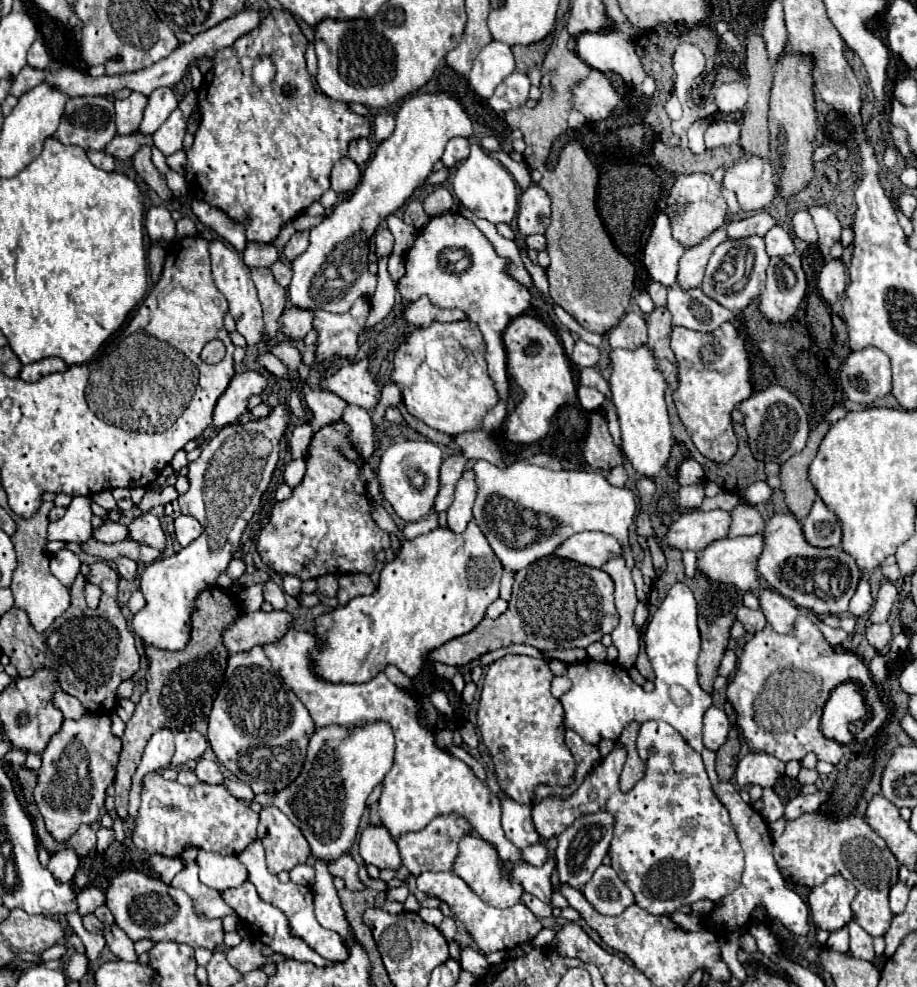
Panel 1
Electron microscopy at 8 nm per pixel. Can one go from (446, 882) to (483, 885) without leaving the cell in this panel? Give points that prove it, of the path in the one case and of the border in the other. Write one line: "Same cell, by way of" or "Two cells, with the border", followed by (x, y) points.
Two cells, with the border (453, 871), (458, 877), (464, 879), (492, 907), (507, 909), (521, 902)

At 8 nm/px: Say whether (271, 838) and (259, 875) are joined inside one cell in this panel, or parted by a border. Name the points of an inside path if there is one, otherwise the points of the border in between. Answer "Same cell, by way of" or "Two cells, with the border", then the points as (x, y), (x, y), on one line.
Two cells, with the border (257, 838), (262, 842), (262, 845), (264, 846), (267, 868), (270, 870), (270, 873), (277, 874)

